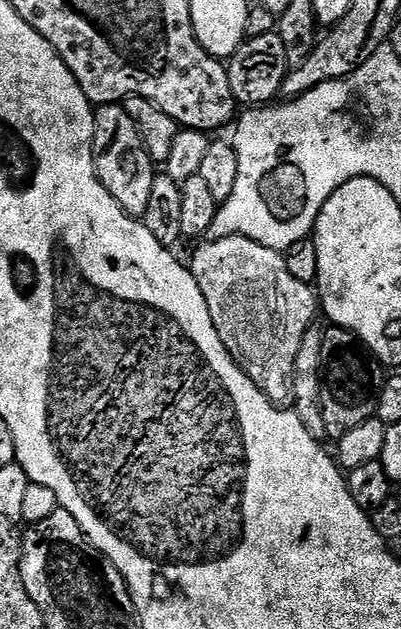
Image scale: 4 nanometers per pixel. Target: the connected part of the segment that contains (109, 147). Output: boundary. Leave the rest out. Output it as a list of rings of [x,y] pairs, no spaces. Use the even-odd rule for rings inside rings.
[[[103,105],[94,112],[89,128],[89,163],[95,169],[99,184],[113,197],[115,204],[132,219],[142,220],[149,201],[156,194],[156,168],[149,165],[138,126],[122,106]]]

